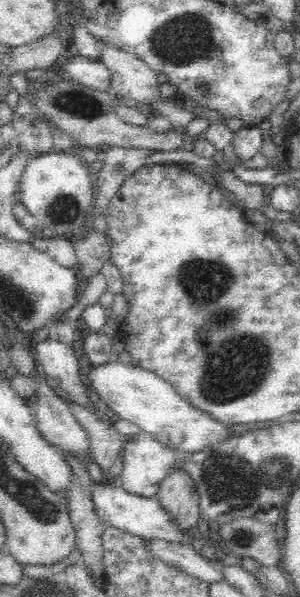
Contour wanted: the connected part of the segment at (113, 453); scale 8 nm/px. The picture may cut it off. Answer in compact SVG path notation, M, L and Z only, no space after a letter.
M69 402L69 408L86 431L91 457L106 472L114 464L116 457L131 437L122 437L112 424L100 421L90 409L79 403Z

